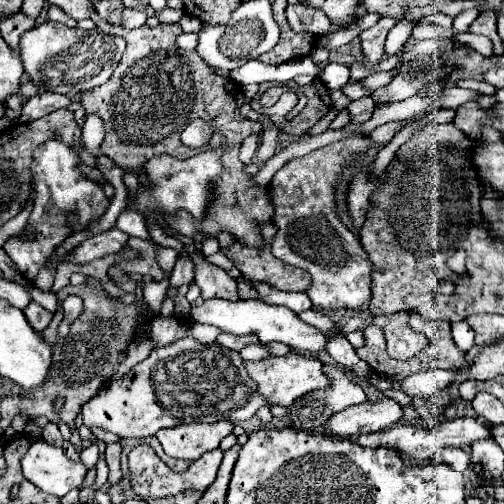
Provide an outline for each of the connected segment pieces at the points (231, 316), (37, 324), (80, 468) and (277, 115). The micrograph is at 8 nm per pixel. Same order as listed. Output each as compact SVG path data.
M204 300L202 304L192 308L190 316L200 324L218 326L222 332L228 332L234 336L254 334L254 336L258 336L258 340L262 344L282 342L282 344L294 348L296 352L312 352L314 354L326 346L326 336L320 330L302 322L292 310L288 310L284 306L270 306L270 304L264 304L262 300L238 300L238 302Z
M30 302L30 304L24 308L24 314L26 314L28 322L32 324L32 328L34 328L36 332L42 332L42 330L50 324L50 320L52 320L52 314L50 314L46 308L42 308L40 304L36 304L36 302Z
M36 440L22 456L22 474L42 492L62 498L82 484L86 468L82 462L68 460L62 448Z
M286 90L286 92L280 96L280 100L278 100L272 108L264 108L262 114L270 116L274 122L282 124L282 122L286 122L286 114L288 114L294 106L296 106L296 94L294 94L292 90Z

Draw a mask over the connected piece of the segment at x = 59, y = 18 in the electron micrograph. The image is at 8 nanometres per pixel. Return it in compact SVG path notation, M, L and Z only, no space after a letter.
M50 6L48 8L48 12L46 12L48 16L46 16L46 20L50 22L50 20L54 20L54 22L62 22L62 24L66 24L66 26L76 26L76 20L74 18L70 18L62 8L58 8L58 6Z

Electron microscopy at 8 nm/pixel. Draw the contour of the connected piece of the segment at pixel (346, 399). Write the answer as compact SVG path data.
M326 364L324 372L330 378L330 388L310 392L288 408L292 428L312 432L332 414L348 408L350 404L364 404L368 400L364 390L344 370Z

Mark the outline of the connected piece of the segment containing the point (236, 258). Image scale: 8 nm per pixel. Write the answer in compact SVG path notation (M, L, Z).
M264 224L262 226L264 246L260 250L246 248L240 242L234 242L226 250L226 256L234 262L234 266L242 272L242 276L248 282L264 282L282 292L306 292L308 286L312 284L308 272L296 266L284 264L282 260L276 260L276 256L272 256L270 246L272 246L274 234L276 234L276 226Z

